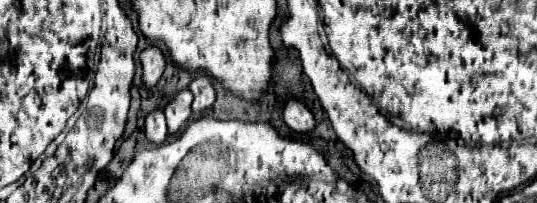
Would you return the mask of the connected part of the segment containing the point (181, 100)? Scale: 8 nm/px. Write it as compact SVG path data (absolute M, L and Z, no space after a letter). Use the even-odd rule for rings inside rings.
M186 88L186 90L178 92L174 96L174 100L170 100L164 106L164 114L166 114L170 134L176 134L186 124L186 120L190 118L190 114L192 114L190 104L192 104L192 92Z

